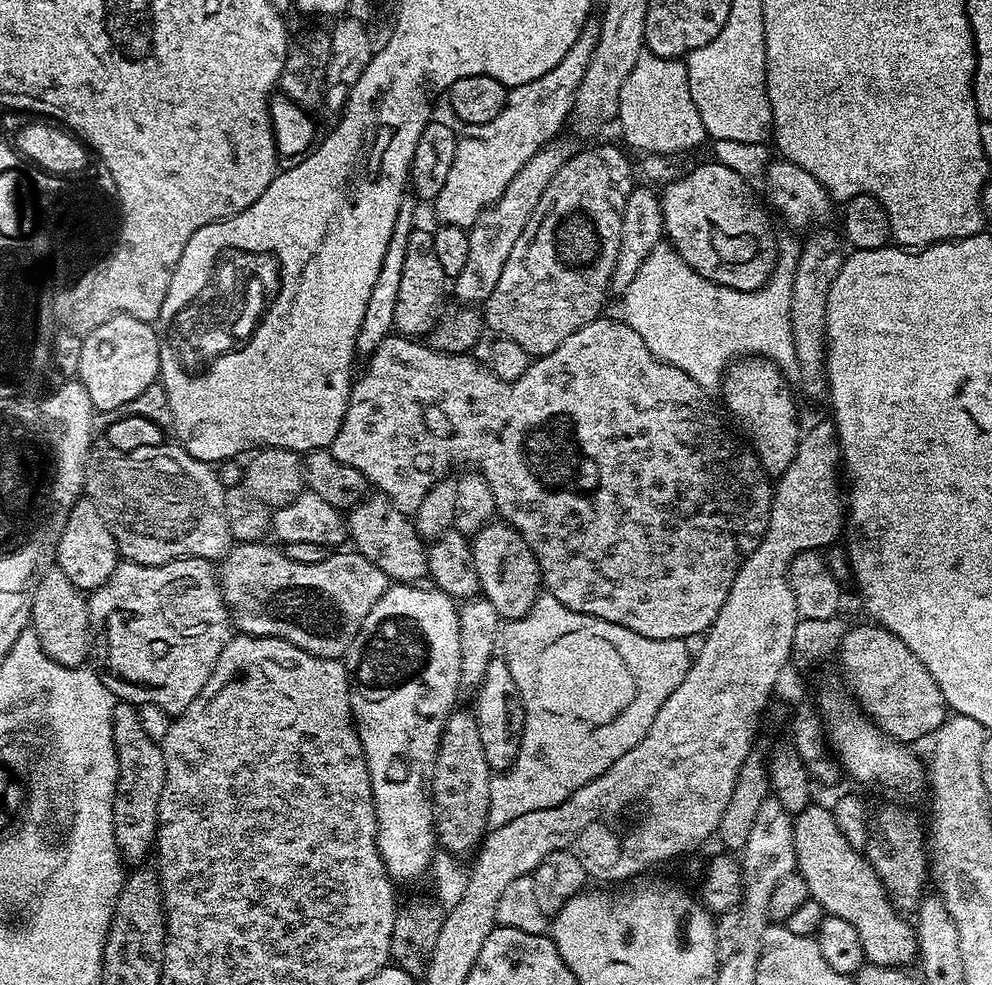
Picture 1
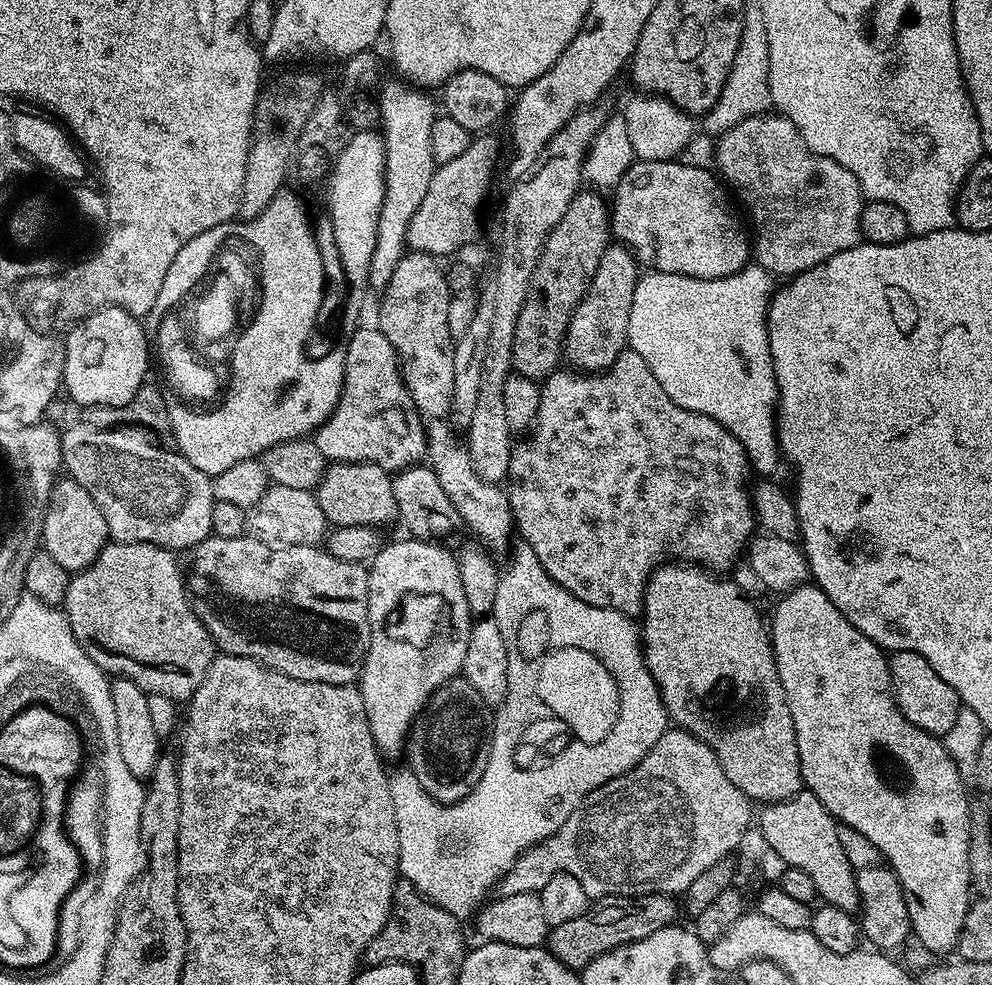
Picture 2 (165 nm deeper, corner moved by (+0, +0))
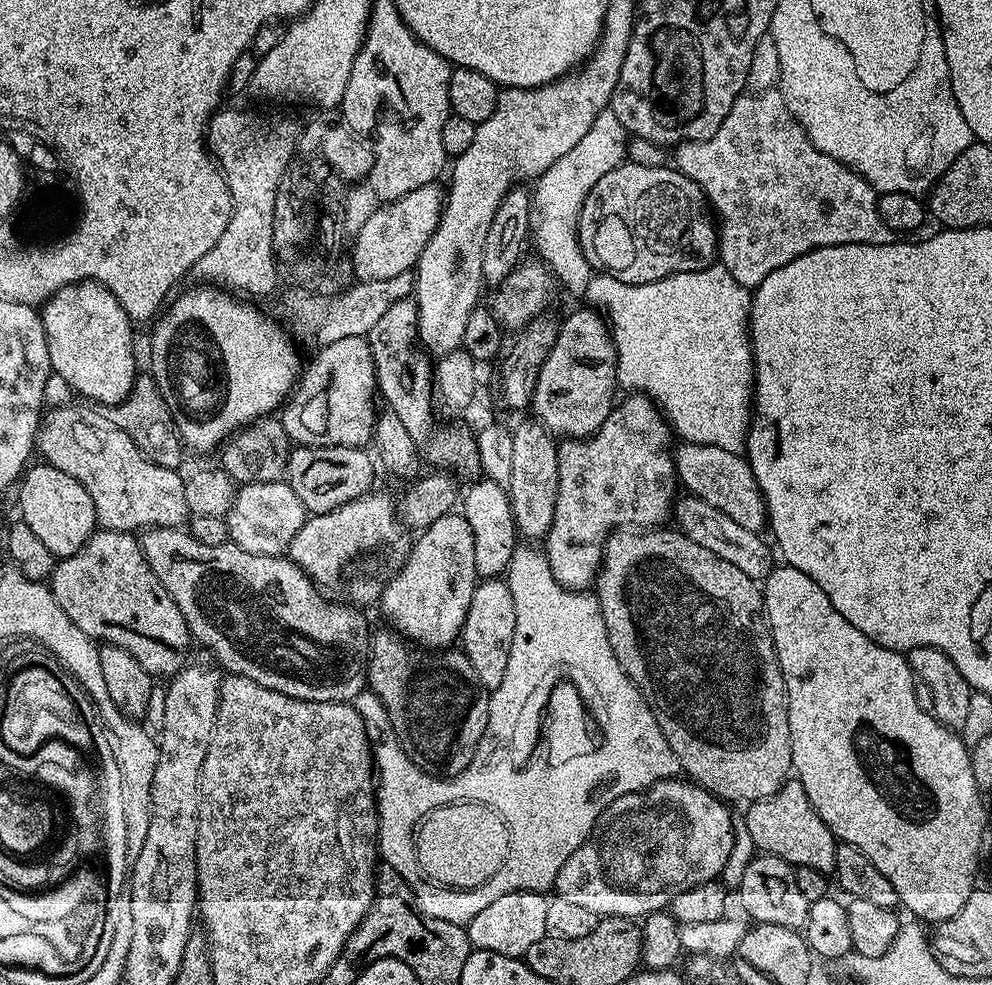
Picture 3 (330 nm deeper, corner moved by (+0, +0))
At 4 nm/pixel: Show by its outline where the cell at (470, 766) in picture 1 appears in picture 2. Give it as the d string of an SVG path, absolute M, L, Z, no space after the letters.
M462 678L449 680L432 695L426 705L426 711L417 716L412 728L408 731L406 741L407 767L411 768L414 778L439 804L458 804L471 794L472 788L478 786L482 778L482 770L486 770L486 762L492 745L493 717L490 715L490 706Z

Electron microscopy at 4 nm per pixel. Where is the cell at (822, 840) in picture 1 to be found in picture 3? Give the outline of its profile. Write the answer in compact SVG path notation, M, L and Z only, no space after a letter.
M789 778L773 796L753 800L747 808L742 827L748 831L753 845L761 853L782 858L793 866L801 864L825 874L835 873L837 838L814 810L800 780Z

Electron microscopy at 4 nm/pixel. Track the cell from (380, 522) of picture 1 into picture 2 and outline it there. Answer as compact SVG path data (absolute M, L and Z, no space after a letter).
M332 462L324 469L324 477L320 485L314 489L318 506L322 506L322 514L328 520L329 525L341 528L342 526L385 526L384 524L396 524L398 520L398 502L394 502L394 486L392 476L382 470L382 466L373 464L342 464Z

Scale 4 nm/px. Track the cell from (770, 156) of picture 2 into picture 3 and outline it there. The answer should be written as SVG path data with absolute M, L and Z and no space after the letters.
M779 90L741 94L734 102L734 106L730 106L730 114L726 114L722 126L718 126L718 130L714 130L714 134L710 138L698 142L682 142L675 145L674 152L676 152L676 161L674 161L676 171L693 180L702 189L715 219L718 221L719 263L743 288L755 290L774 270L786 266L786 262L794 262L794 258L806 254L810 250L818 250L826 246L846 246L847 244L897 243L897 233L891 232L878 214L878 202L876 201L878 193L876 189L863 176L859 176L858 173L852 171L847 164L822 154L822 150L818 150L814 146L814 142L810 142L806 130L802 130L802 126L794 118L794 114L790 114L790 110Z

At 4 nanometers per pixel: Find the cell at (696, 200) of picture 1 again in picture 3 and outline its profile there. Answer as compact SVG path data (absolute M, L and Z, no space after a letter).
M623 162L616 169L610 170L600 178L597 184L590 190L590 194L584 199L584 205L580 211L577 226L577 238L580 240L580 246L586 259L595 261L605 273L620 280L622 283L644 284L658 282L667 276L682 274L683 272L697 272L703 268L713 267L718 260L718 224L710 211L710 205L702 189L690 178L686 178L681 172L676 171L672 166L661 166L658 164L633 164Z

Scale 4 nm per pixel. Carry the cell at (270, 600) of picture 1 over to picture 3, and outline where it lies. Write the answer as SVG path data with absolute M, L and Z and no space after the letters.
M179 527L149 528L139 537L139 541L140 549L144 551L144 557L150 570L154 570L158 582L162 582L162 586L170 594L170 598L174 598L174 606L178 606L178 610L182 610L182 618L186 618L188 632L192 635L193 641L207 649L211 659L225 673L233 676L245 676L258 682L258 686L278 690L278 694L286 694L290 698L313 700L314 702L343 704L351 702L356 695L365 691L368 679L368 641L370 639L370 627L368 628L367 618L360 613L363 611L359 607L347 602L337 602L325 595L317 585L313 584L311 578L304 575L304 571L291 558L250 554L246 550L242 550L242 546L231 542L222 546L202 546L202 542L198 542L198 538L194 538L191 532L181 530Z

